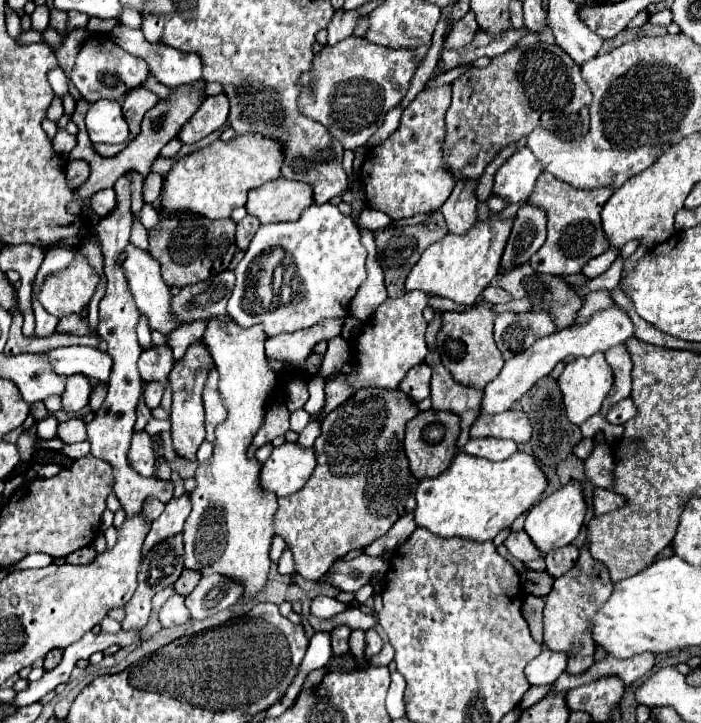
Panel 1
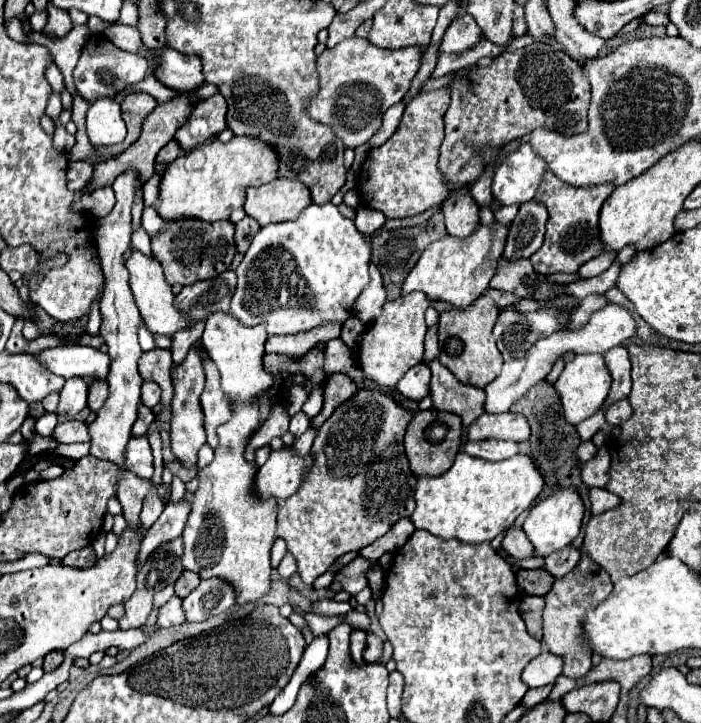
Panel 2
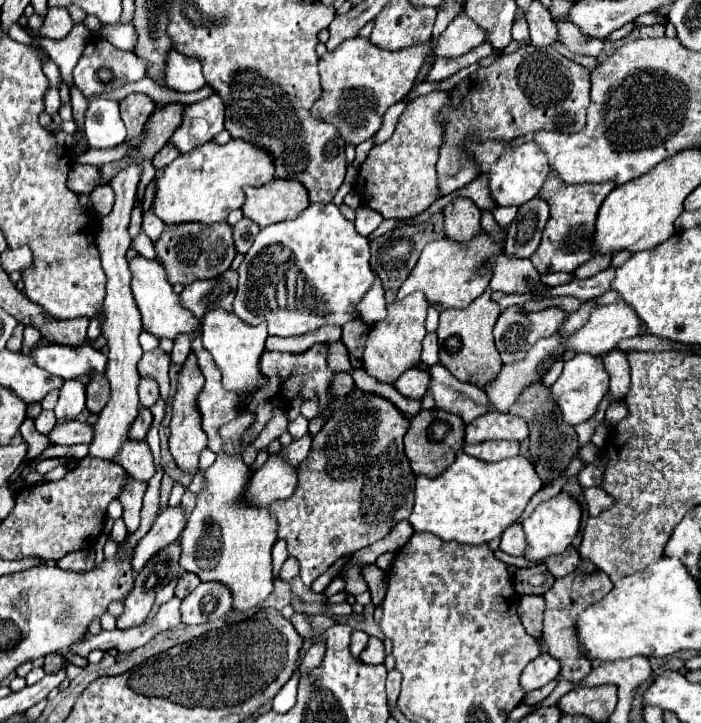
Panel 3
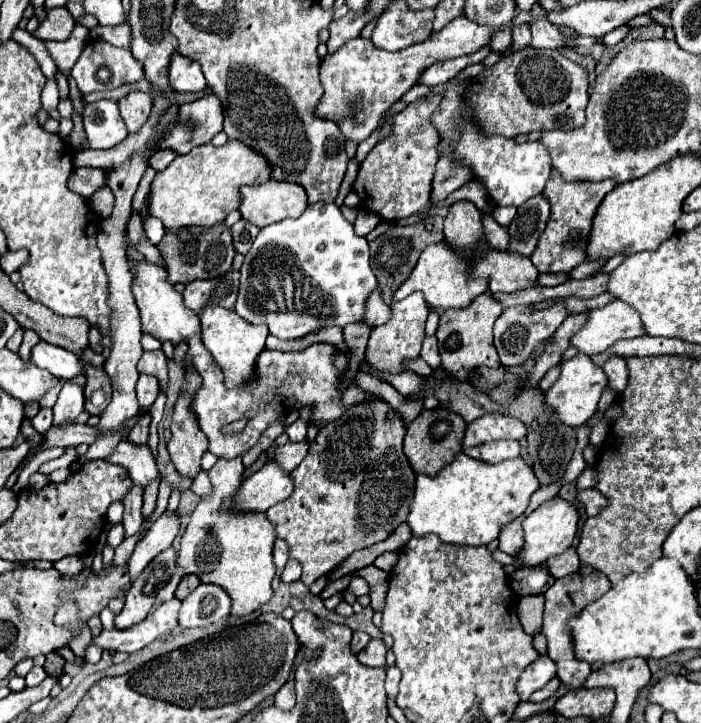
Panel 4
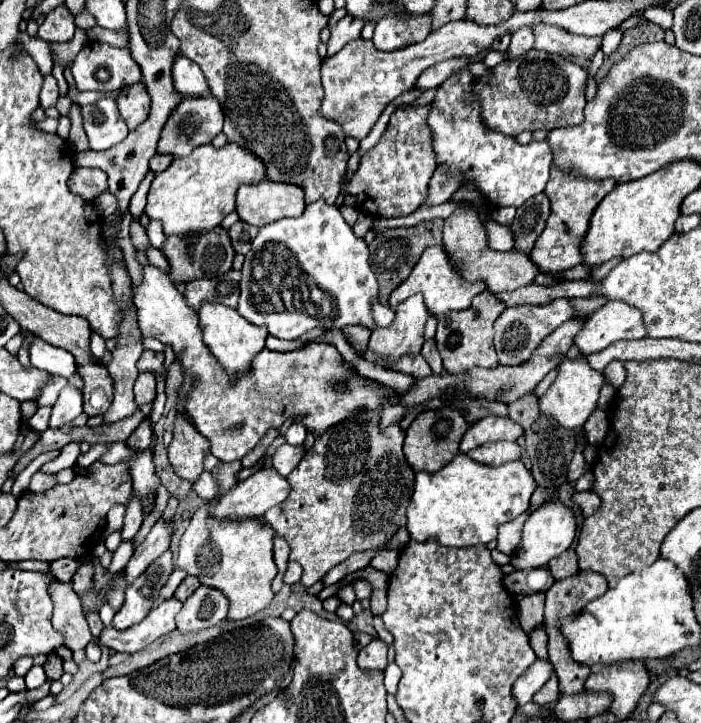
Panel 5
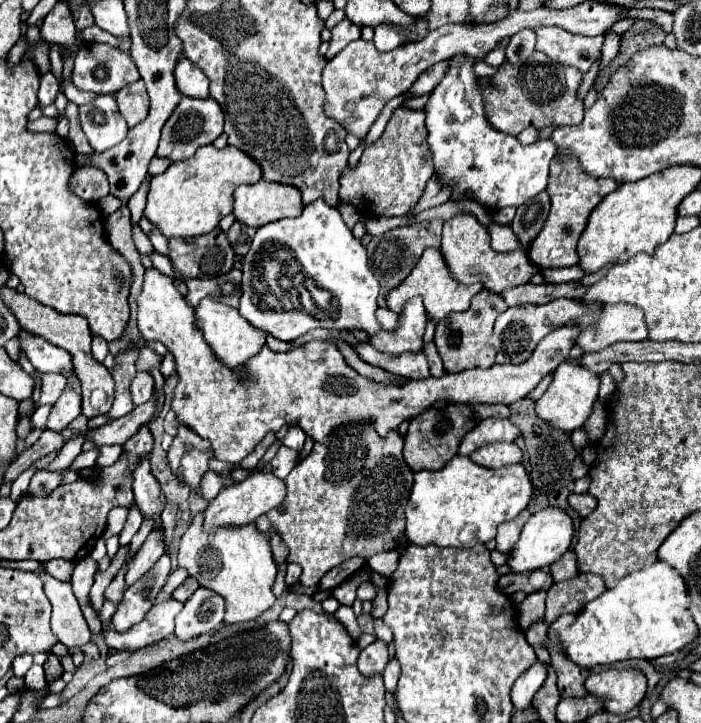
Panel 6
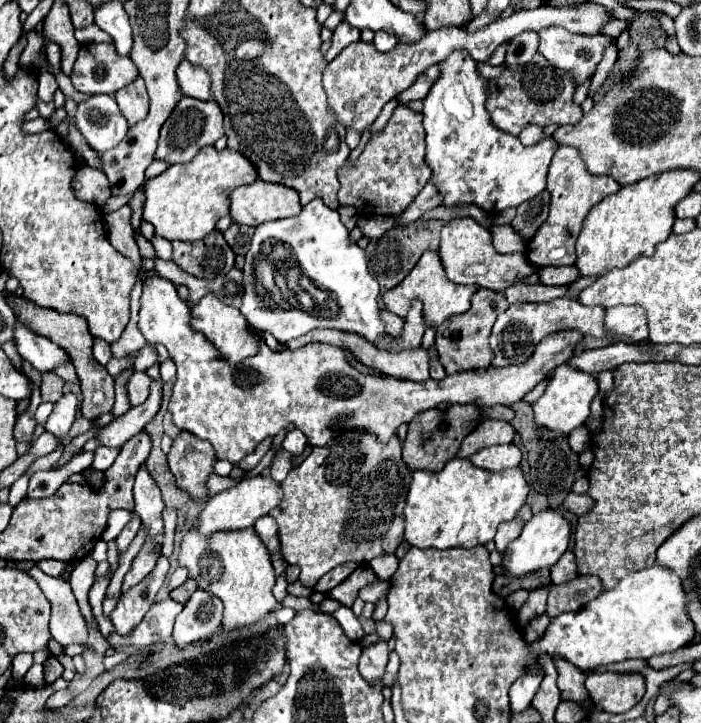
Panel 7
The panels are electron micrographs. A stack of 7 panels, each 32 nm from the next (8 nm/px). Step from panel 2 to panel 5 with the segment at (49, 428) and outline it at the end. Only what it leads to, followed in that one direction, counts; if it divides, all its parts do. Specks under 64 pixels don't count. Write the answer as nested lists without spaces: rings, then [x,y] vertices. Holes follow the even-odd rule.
[[[38,408],[38,412],[28,420],[28,426],[36,432],[44,432],[48,428],[48,422],[50,422],[50,408]]]

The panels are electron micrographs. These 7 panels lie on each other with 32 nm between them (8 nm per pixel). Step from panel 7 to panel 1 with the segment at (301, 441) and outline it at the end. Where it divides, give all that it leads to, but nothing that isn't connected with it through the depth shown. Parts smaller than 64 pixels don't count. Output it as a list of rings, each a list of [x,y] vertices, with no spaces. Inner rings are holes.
[[[298,408],[298,410],[294,410],[292,412],[292,416],[290,416],[290,430],[294,430],[294,432],[302,432],[302,428],[308,424],[308,412],[304,410],[304,408]]]

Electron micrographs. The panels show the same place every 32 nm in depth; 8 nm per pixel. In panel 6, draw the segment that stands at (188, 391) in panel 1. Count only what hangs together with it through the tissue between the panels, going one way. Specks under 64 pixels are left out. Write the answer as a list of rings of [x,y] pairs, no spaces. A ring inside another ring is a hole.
[[[178,424],[178,434],[168,450],[172,472],[190,488],[196,488],[202,474],[208,470],[210,456],[212,448],[208,440],[200,438],[192,428],[186,428],[186,424]]]

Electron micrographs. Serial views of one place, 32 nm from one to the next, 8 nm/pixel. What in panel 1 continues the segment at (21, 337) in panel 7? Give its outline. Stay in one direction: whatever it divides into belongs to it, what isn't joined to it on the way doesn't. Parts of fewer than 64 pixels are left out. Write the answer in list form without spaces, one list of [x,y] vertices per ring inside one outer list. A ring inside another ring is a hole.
[[[68,346],[56,348],[48,352],[52,360],[52,368],[58,374],[72,376],[72,374],[86,374],[102,384],[110,380],[112,374],[112,356],[98,348],[90,346]]]

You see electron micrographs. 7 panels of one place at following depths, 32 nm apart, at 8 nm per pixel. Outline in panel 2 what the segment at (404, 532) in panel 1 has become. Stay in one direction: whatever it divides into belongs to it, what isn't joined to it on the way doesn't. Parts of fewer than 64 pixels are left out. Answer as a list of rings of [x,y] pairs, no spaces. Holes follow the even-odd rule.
[[[402,518],[402,520],[398,520],[380,540],[376,540],[374,544],[366,546],[364,550],[360,550],[360,556],[368,558],[368,560],[378,560],[382,554],[394,552],[394,550],[398,550],[400,546],[404,546],[406,540],[412,536],[414,530],[416,530],[416,528],[414,528],[414,524],[410,522],[410,518]]]

